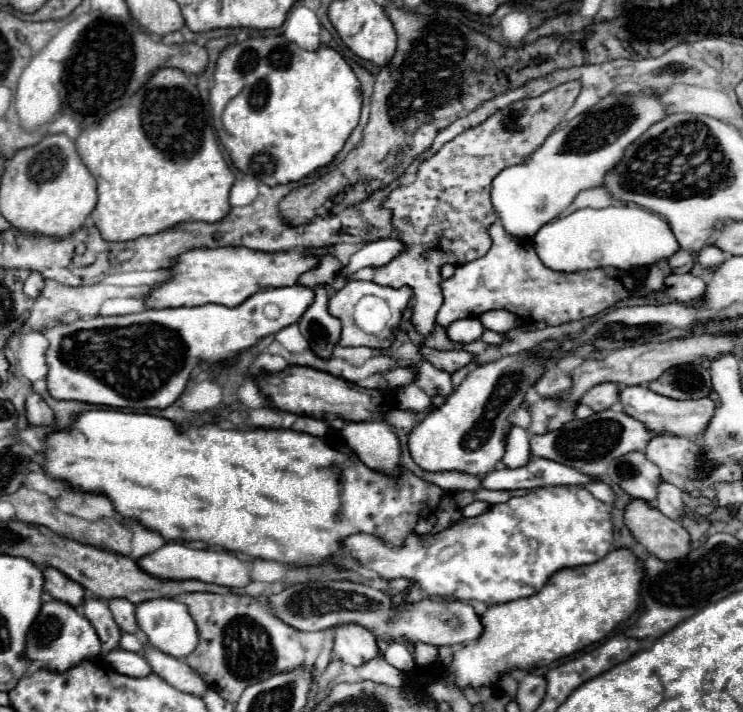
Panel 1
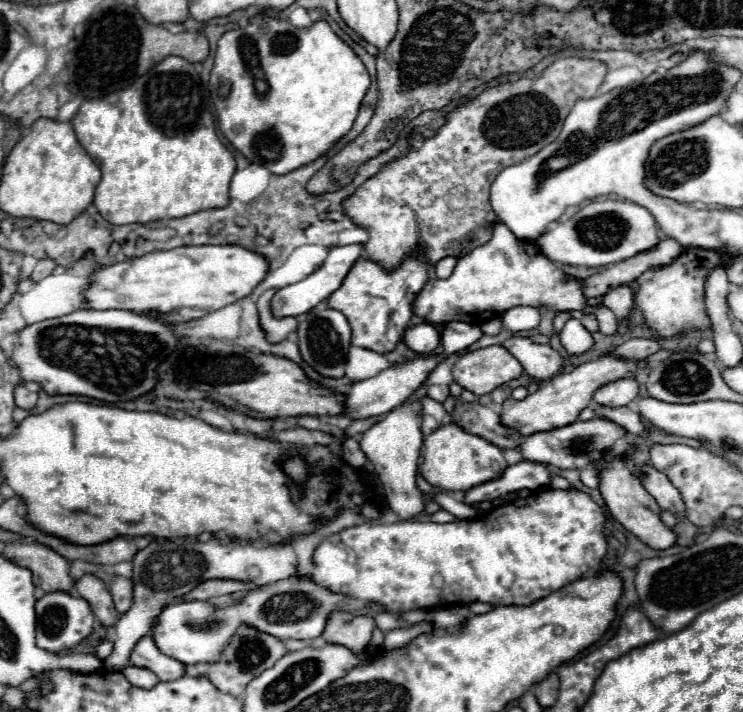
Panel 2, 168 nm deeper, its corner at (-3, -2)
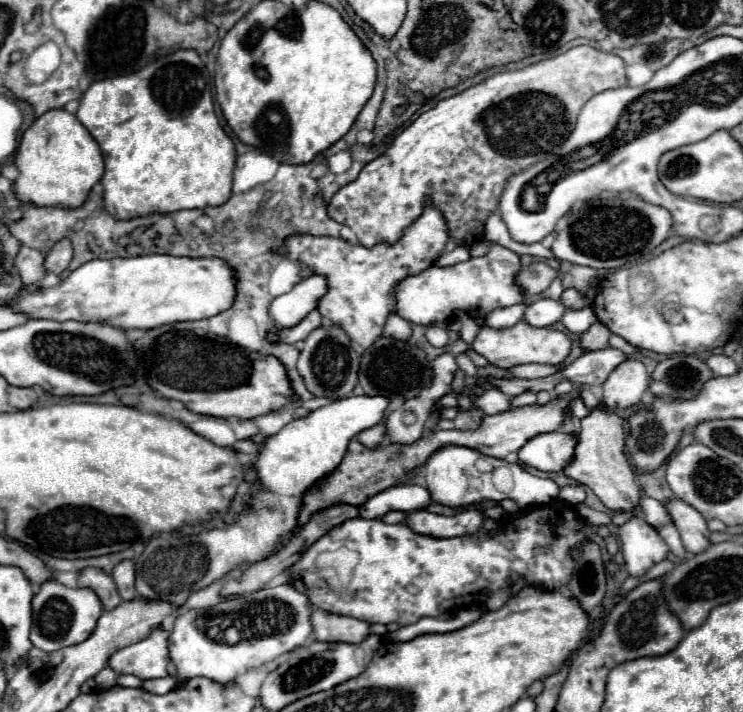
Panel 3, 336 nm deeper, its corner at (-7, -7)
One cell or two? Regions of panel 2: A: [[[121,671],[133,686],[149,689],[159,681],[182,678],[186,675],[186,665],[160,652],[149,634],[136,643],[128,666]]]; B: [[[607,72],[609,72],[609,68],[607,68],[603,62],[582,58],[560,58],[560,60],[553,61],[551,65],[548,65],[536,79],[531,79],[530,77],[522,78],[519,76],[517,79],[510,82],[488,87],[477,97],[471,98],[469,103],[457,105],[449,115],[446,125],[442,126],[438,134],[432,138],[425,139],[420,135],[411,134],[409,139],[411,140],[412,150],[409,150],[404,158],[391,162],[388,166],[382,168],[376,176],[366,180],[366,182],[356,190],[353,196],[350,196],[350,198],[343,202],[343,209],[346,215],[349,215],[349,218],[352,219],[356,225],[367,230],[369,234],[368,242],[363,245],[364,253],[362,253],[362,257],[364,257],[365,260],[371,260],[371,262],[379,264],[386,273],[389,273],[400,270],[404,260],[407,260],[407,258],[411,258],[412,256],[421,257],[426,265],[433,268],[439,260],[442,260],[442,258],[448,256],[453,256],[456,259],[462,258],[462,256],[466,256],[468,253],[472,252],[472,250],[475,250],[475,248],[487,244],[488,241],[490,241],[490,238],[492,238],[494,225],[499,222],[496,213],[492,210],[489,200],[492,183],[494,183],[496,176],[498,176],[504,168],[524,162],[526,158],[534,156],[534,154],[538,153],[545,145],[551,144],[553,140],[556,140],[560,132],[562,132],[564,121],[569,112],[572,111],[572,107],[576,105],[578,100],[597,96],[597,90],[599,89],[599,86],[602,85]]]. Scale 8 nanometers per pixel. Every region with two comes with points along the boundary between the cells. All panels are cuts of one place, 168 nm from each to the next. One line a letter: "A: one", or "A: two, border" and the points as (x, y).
A: two, border (129, 663), (148, 668), (159, 680)
B: one

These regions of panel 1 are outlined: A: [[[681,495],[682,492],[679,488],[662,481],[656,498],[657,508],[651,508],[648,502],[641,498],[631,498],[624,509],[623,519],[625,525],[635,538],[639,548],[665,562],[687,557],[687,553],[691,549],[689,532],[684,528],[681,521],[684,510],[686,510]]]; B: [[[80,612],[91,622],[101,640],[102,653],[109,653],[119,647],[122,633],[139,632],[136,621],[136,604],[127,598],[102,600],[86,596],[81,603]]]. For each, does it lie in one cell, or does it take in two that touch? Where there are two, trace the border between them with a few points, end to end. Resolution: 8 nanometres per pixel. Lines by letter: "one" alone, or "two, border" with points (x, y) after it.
A: two, border (656, 508), (668, 517), (680, 520)
B: two, border (108, 601), (108, 609), (122, 632)

